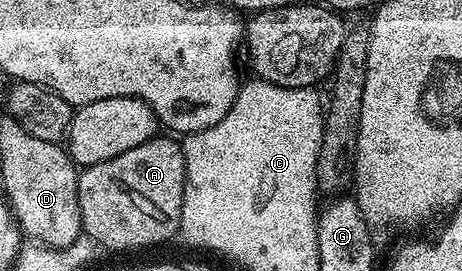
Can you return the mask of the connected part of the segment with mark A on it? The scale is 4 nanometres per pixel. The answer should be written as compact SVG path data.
M155 136L104 164L92 164L78 175L78 203L85 237L110 250L158 246L179 233L186 165L181 141Z

